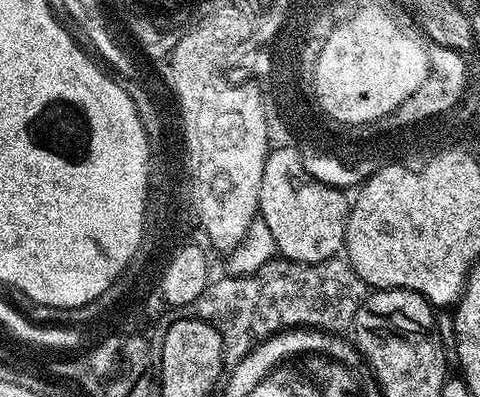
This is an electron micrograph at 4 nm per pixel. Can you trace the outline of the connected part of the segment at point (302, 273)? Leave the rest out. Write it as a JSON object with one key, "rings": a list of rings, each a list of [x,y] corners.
{"rings":[[[338,255],[314,264],[277,256],[245,277],[223,276],[194,299],[190,313],[220,333],[228,371],[260,342],[285,329],[322,329],[337,335],[351,330],[354,315],[370,292],[352,265]]]}

